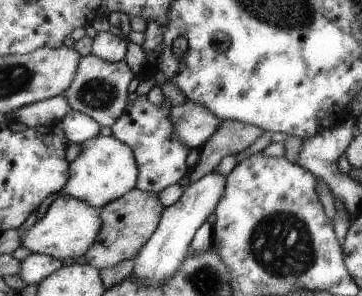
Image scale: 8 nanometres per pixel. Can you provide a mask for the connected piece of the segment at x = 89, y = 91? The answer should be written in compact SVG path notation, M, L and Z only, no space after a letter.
M90 54L79 58L74 78L62 95L67 98L71 113L84 114L101 127L110 128L122 114L128 94L126 87L133 77L124 59L108 62Z

